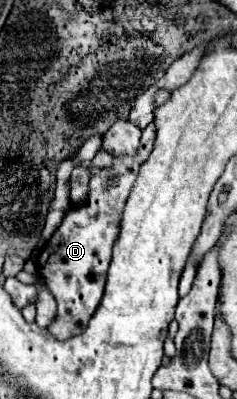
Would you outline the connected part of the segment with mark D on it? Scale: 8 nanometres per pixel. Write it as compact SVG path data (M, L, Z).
M152 121L148 129L142 131L140 149L136 157L116 157L112 169L92 169L88 201L80 207L70 205L60 227L38 255L38 275L42 275L48 291L54 295L58 303L56 317L48 325L48 331L58 341L80 335L102 301L112 245L120 235L122 211L138 177L140 165L152 153L154 139L156 139L156 123Z

